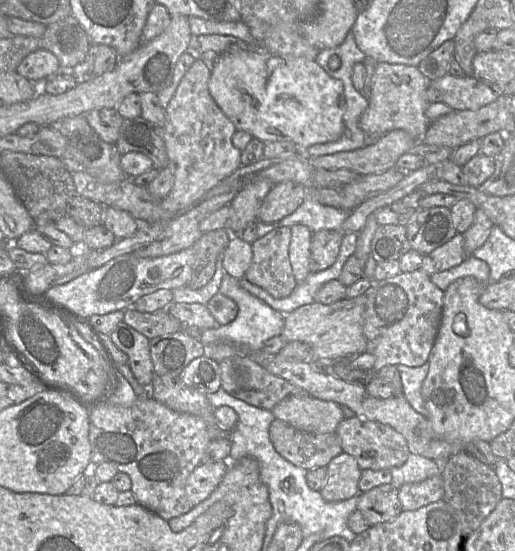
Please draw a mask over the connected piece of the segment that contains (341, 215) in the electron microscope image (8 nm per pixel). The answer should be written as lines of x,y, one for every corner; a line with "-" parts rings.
306,188
303,203
292,214
278,221
278,227
303,224
310,228
312,232
340,230
350,212
340,207
319,203
311,195
310,189

